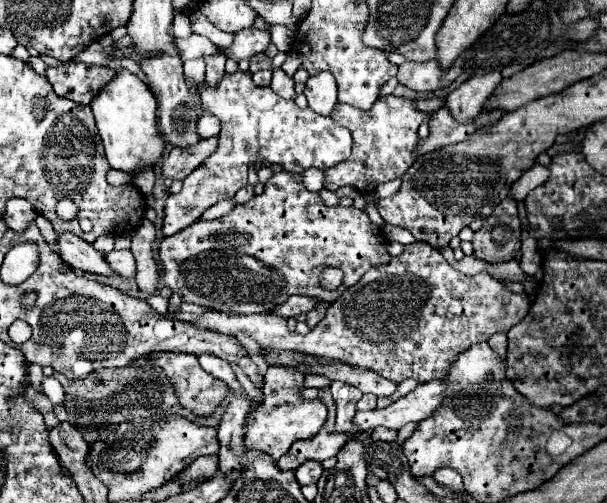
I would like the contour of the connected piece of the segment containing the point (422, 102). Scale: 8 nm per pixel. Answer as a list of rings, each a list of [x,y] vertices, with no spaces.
[[[414,99],[414,105],[424,113],[434,113],[444,107],[444,99]]]

